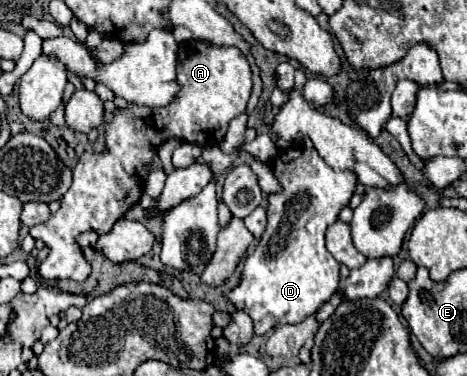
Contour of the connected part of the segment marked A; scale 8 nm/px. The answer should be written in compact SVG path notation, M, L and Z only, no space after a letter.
M196 39L182 43L176 73L180 91L172 103L154 109L130 103L128 107L112 113L104 123L108 151L80 155L80 161L74 167L74 181L62 197L56 215L30 229L30 235L34 239L42 239L50 249L48 261L38 267L42 279L84 281L90 275L90 265L82 257L76 237L90 229L108 233L114 223L140 201L144 191L140 173L152 163L164 141L178 139L200 147L220 145L228 131L228 123L244 113L252 91L252 73L238 47L220 47Z

